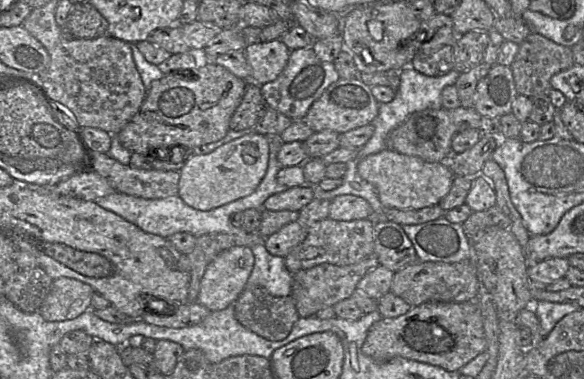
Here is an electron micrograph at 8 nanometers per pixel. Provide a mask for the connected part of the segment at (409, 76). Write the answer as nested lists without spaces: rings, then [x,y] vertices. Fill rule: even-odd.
[[[410,66],[399,71],[400,86],[395,91],[395,98],[389,103],[379,103],[377,117],[371,125],[374,127],[374,134],[369,141],[361,148],[358,148],[358,159],[364,158],[371,154],[376,154],[387,148],[388,135],[399,125],[407,120],[413,113],[426,109],[438,110],[442,108],[442,90],[446,86],[454,86],[460,73],[452,70],[443,76],[427,76]]]

